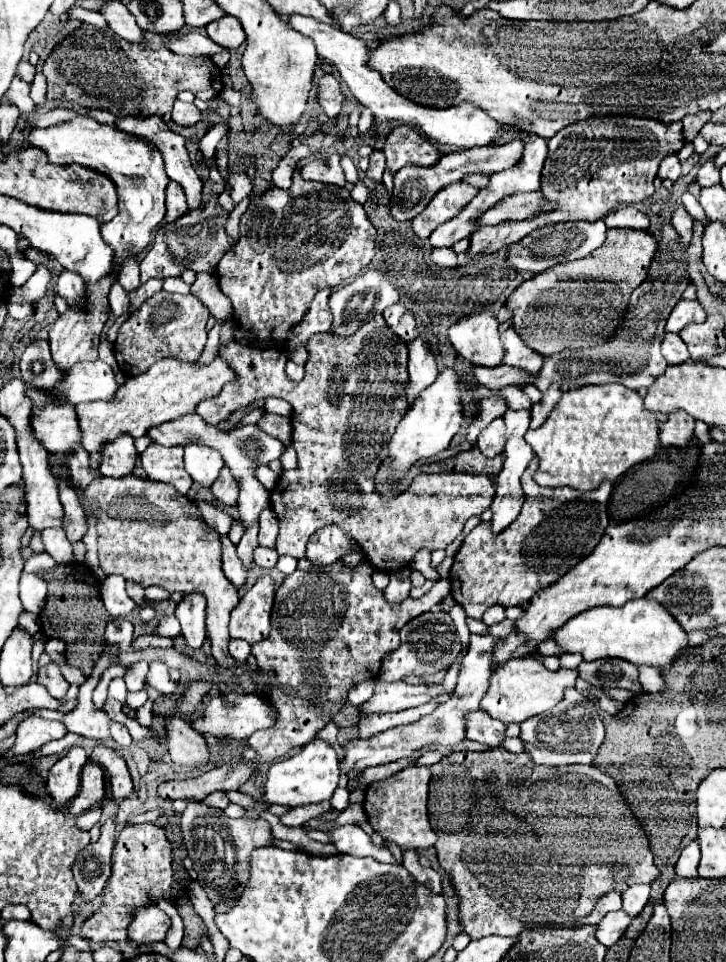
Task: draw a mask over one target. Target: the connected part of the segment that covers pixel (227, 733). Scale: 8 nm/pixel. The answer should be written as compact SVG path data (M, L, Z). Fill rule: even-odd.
M229 692L225 696L213 698L207 704L207 708L201 712L201 718L191 727L201 734L211 734L221 740L245 740L249 738L249 734L261 728L271 728L275 720L277 720L277 710L267 700L263 700L263 696L245 694L245 692Z

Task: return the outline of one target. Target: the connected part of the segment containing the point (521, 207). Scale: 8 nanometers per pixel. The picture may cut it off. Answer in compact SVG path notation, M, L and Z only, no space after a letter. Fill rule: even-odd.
M527 192L527 194L513 194L501 202L497 202L497 206L485 210L485 214L479 214L475 226L489 226L489 224L499 224L505 220L525 220L531 218L539 212L547 212L553 210L555 206L549 204L541 192Z

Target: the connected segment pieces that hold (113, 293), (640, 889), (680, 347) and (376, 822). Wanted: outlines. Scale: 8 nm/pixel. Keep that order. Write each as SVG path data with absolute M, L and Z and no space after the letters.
M116 281L112 285L108 295L108 299L110 308L114 312L116 317L130 312L129 297L127 296L127 292L123 289L123 287L119 284L118 281Z
M633 884L623 892L623 910L631 916L637 916L643 906L649 902L649 884Z
M667 332L665 338L661 340L661 352L669 364L681 364L691 358L685 342L679 338L679 334L673 334L673 332Z
M411 766L391 776L389 780L371 784L365 794L365 812L373 830L389 842L395 842L401 850L423 850L437 842L427 816L427 792L431 782L429 766Z

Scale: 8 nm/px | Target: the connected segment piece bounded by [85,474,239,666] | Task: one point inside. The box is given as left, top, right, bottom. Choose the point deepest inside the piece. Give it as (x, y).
(148, 533)

